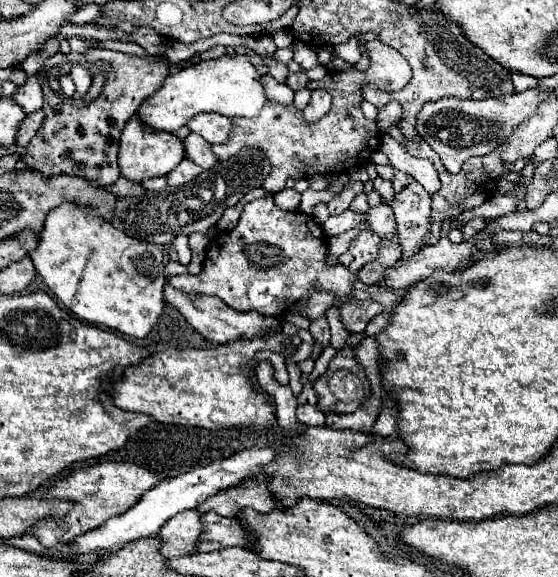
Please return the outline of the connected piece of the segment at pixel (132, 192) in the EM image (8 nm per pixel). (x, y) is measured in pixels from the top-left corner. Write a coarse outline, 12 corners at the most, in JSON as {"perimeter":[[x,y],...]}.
{"perimeter":[[120,177],[112,187],[118,197],[136,197],[146,193],[142,183]]}

